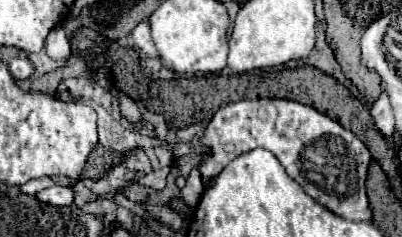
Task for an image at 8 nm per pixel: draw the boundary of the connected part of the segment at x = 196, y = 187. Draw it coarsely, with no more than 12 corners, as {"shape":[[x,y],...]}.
{"shape":[[194,168],[182,188],[182,200],[194,208],[204,186],[200,170]]}

